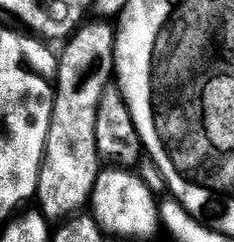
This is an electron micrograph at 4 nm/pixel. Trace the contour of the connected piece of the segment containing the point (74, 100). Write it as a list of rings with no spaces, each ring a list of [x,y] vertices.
[[[94,20],[92,24],[81,25],[63,45],[65,48],[56,66],[48,140],[44,144],[44,161],[40,163],[40,171],[44,173],[44,188],[36,188],[34,197],[35,203],[40,203],[38,211],[41,216],[52,212],[52,222],[67,217],[72,214],[67,212],[85,203],[84,184],[80,184],[80,160],[76,160],[76,144],[72,144],[72,140],[76,140],[76,132],[86,127],[86,114],[94,94],[92,82],[96,78],[98,66],[109,55],[109,58],[113,55],[116,46],[115,29],[108,24],[111,23]]]

